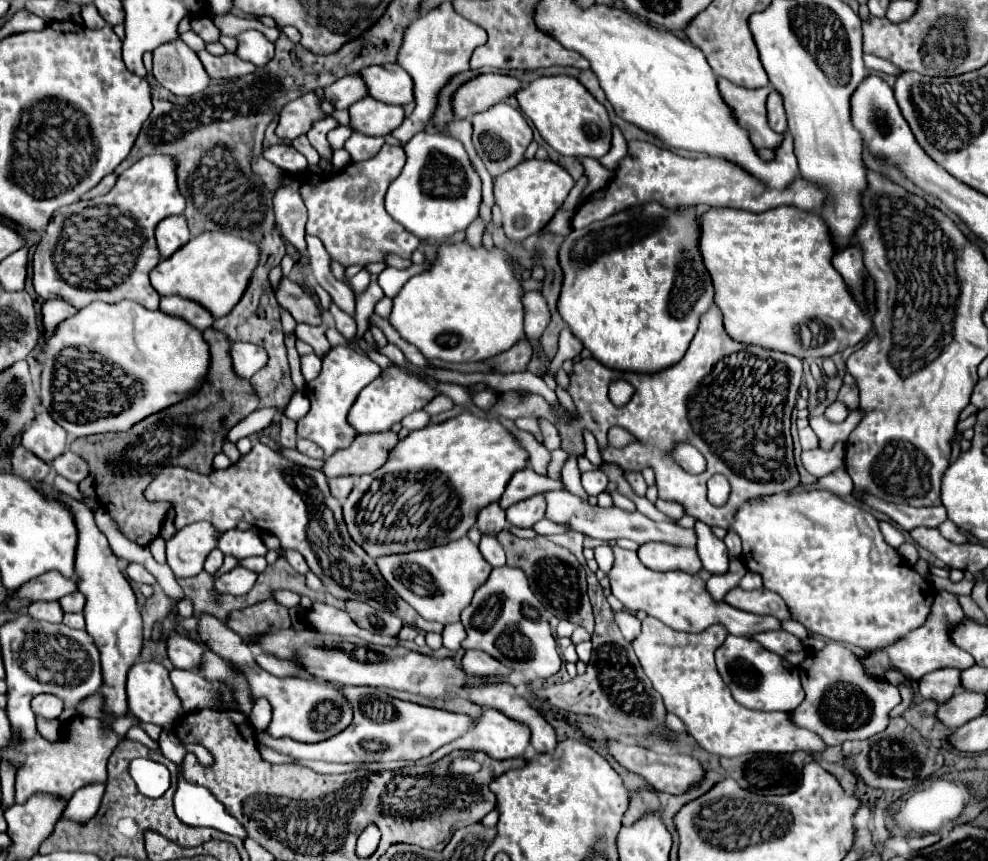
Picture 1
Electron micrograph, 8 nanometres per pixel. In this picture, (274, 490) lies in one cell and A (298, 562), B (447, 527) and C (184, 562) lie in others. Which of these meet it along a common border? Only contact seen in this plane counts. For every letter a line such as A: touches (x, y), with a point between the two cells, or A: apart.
A: touches (301, 554)
B: touches (352, 536)
C: touches (202, 520)

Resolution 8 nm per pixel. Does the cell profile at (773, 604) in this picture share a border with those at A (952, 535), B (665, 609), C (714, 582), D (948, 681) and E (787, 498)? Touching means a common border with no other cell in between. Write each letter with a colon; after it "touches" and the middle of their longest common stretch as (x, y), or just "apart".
A: apart
B: touches (750, 612)
C: touches (729, 590)
D: apart
E: touches (781, 598)

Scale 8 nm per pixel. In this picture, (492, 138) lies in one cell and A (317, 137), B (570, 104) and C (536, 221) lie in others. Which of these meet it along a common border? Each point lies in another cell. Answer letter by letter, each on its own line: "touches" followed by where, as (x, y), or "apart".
A: apart
B: touches (522, 112)
C: touches (508, 170)

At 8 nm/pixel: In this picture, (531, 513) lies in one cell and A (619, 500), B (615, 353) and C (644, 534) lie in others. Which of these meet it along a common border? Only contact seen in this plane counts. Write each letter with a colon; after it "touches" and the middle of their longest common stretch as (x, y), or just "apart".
A: apart
B: apart
C: touches (545, 503)

